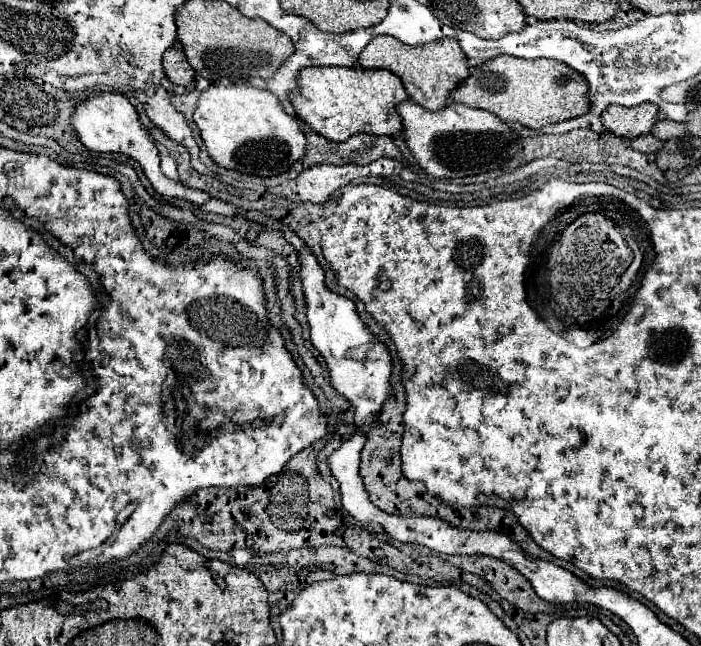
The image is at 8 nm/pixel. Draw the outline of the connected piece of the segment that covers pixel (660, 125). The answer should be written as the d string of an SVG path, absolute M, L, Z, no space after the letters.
M659 119L653 125L651 133L655 137L659 137L661 141L667 141L671 137L681 137L685 133L685 127L683 127L683 123L675 123L675 121L669 121L669 119Z

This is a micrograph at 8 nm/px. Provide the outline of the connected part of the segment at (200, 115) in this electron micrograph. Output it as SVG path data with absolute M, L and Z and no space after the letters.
M251 85L207 87L197 99L193 121L201 131L209 157L217 165L259 177L271 177L287 171L303 157L307 143L297 119L283 111L279 99L267 89Z

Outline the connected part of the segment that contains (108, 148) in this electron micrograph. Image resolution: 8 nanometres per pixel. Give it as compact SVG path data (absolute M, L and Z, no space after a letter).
M95 91L91 97L87 97L85 101L75 105L73 127L75 127L75 133L77 133L79 141L87 149L97 151L97 153L115 153L115 151L119 151L119 153L125 153L125 155L133 157L143 167L147 179L151 181L151 185L155 187L155 191L159 195L179 197L179 199L185 199L185 201L191 201L191 203L199 205L199 207L209 201L209 197L203 199L203 191L189 189L183 183L175 183L175 181L167 179L161 173L159 151L155 143L151 141L151 137L145 133L139 117L137 117L137 111L129 103L127 97L123 97L119 93L109 93L109 91Z

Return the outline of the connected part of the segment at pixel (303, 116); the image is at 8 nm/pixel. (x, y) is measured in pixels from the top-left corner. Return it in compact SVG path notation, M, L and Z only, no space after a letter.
M311 67L299 73L299 89L291 93L289 101L301 121L315 133L341 143L357 133L393 135L401 131L401 117L397 105L405 101L407 91L397 75L383 69L363 67Z

